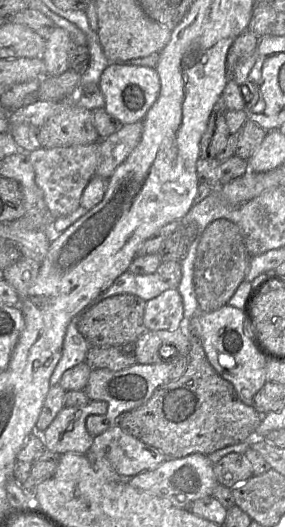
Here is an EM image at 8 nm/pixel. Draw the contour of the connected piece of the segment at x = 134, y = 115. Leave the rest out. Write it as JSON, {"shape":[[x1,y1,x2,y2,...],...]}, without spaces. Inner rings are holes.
{"shape":[[111,63,103,71,99,87,105,98,105,110,123,125,142,121,160,94,161,82,155,68]]}

